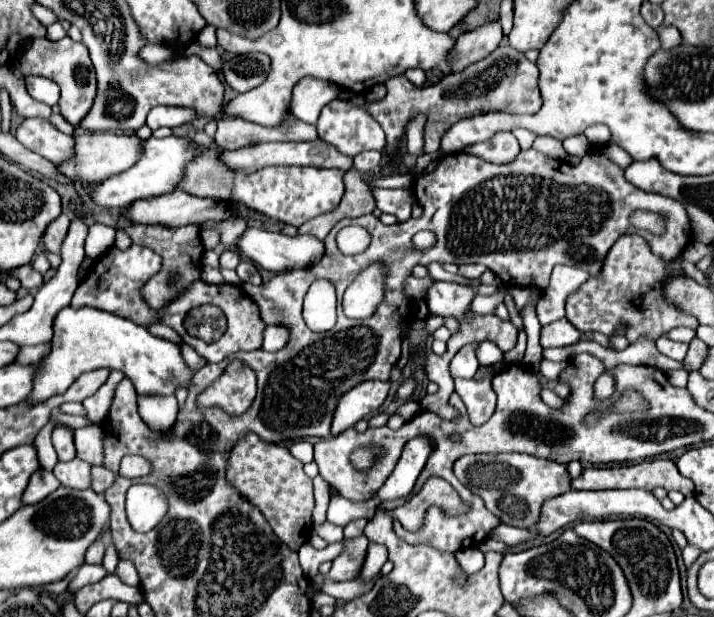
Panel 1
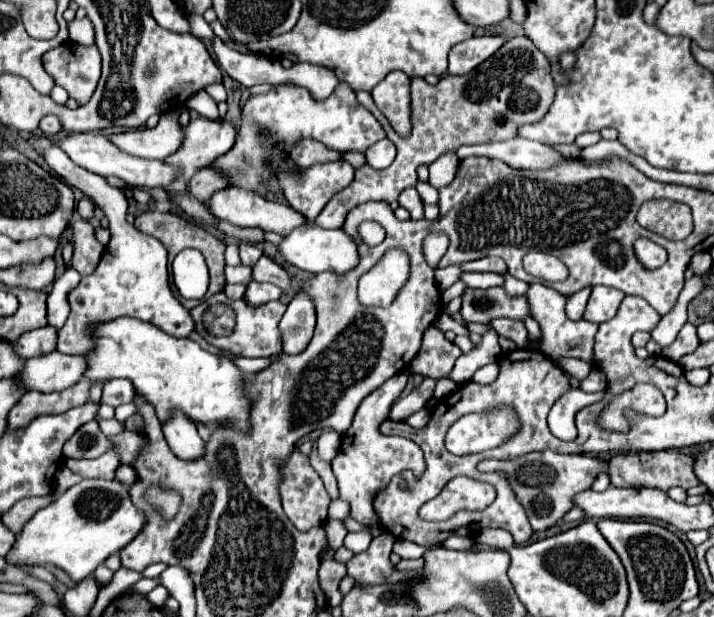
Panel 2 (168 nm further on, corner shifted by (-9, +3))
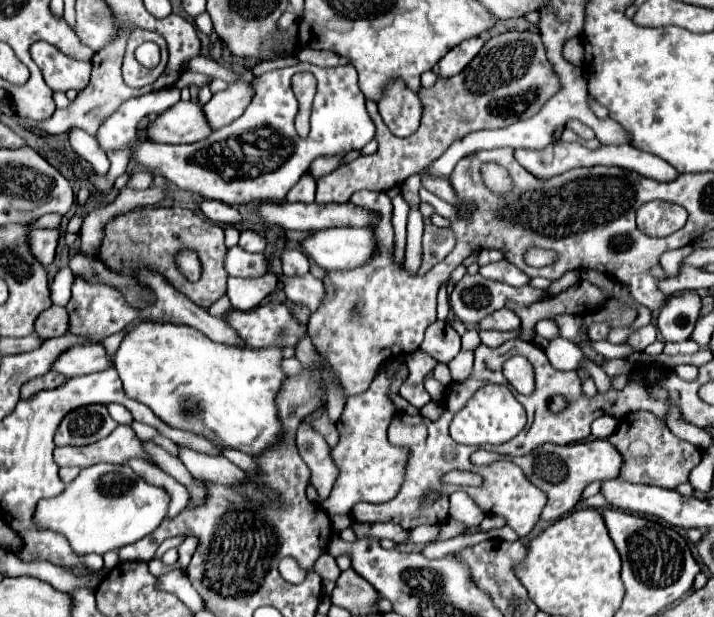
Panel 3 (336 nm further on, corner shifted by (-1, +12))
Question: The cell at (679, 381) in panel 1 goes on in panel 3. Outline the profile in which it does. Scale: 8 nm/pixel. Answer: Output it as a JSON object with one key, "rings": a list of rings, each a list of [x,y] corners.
{"rings":[[[676,366],[674,368],[674,372],[682,378],[682,380],[686,380],[686,382],[694,382],[696,378],[698,378],[698,368],[696,366]]]}

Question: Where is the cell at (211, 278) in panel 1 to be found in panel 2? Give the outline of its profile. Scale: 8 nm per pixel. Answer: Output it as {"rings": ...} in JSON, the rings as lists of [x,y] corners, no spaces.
{"rings":[[[236,265],[236,267],[226,267],[226,283],[244,283],[248,285],[252,281],[252,269],[248,265]]]}

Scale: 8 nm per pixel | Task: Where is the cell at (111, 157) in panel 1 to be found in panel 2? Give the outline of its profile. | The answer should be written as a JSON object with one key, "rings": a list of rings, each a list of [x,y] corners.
{"rings":[[[180,111],[164,113],[154,129],[134,129],[112,135],[110,139],[126,153],[144,159],[166,159],[176,153],[184,141],[182,125],[178,123]]]}

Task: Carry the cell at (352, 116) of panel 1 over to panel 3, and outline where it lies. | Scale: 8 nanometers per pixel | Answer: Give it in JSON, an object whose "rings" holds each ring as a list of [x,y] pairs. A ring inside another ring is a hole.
{"rings":[[[300,62],[290,68],[272,70],[252,80],[254,96],[240,118],[226,128],[212,132],[208,138],[194,144],[152,144],[138,138],[138,122],[148,110],[166,110],[170,104],[180,100],[178,88],[166,92],[150,92],[134,100],[126,100],[118,112],[114,112],[96,132],[96,142],[104,152],[122,150],[130,146],[130,158],[138,168],[156,172],[176,186],[196,192],[204,198],[222,200],[230,206],[262,202],[262,200],[284,200],[286,192],[308,172],[310,162],[324,154],[346,154],[350,150],[364,148],[376,134],[376,126],[366,112],[364,94],[358,88],[356,70],[346,66],[320,68],[314,64]],[[296,72],[310,72],[318,80],[318,92],[312,104],[310,136],[300,138],[294,130],[294,118],[298,114],[298,100],[292,92],[292,76]]]}

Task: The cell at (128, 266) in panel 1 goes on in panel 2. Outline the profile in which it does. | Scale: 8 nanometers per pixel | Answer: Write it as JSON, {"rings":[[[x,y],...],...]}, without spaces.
{"rings":[[[52,145],[44,153],[44,159],[54,173],[58,173],[68,185],[80,189],[86,197],[94,201],[94,205],[98,205],[104,211],[112,233],[98,269],[92,275],[82,277],[76,289],[68,295],[72,311],[66,325],[58,333],[56,349],[68,355],[86,353],[90,345],[94,345],[94,337],[90,337],[90,329],[94,329],[100,323],[114,321],[118,317],[134,317],[152,323],[172,337],[188,337],[194,331],[194,319],[190,311],[182,307],[182,303],[174,297],[168,285],[166,249],[154,237],[140,233],[134,225],[126,221],[128,199],[124,191],[114,189],[112,185],[108,185],[104,177],[94,175],[88,169],[72,163],[72,159],[58,145]]]}

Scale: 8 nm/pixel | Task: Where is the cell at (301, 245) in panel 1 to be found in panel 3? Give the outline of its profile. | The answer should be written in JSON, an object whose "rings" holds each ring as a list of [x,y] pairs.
{"rings":[[[340,226],[310,232],[300,248],[324,270],[352,270],[370,260],[374,238],[368,228]]]}

